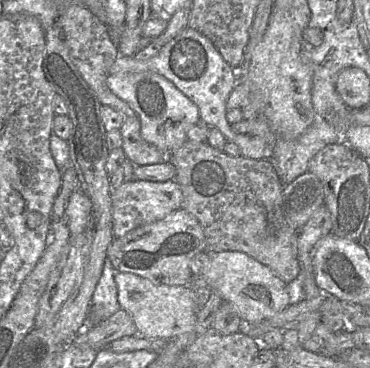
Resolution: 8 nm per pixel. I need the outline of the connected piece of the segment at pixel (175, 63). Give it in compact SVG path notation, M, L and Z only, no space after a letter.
M187 26L175 38L161 47L154 57L147 60L138 60L134 56L118 56L109 69L109 76L141 71L158 73L174 83L182 93L198 106L200 119L208 126L218 128L227 140L237 144L242 156L256 160L268 157L269 146L261 137L238 133L232 129L231 124L227 121L226 100L228 100L237 83L237 77L235 69L224 60L208 37Z

